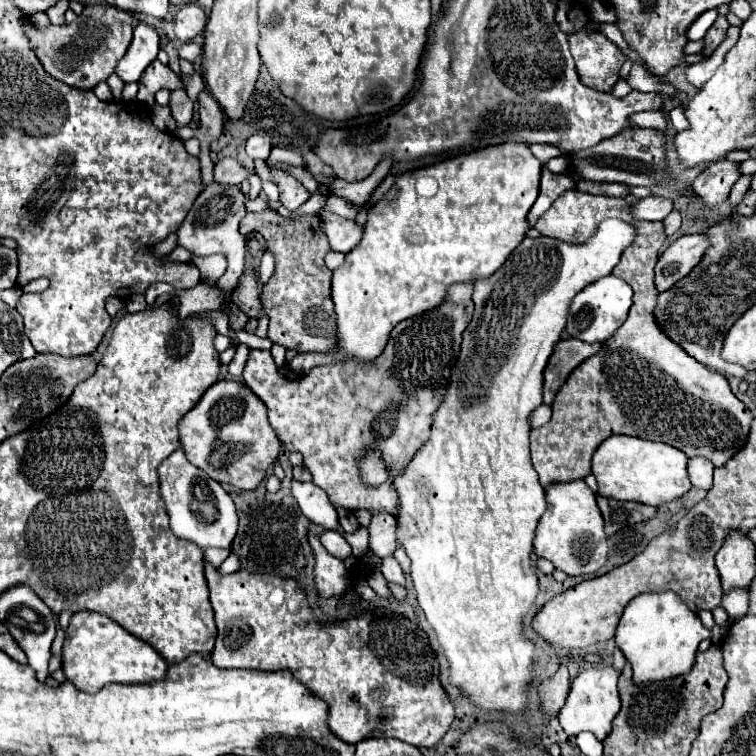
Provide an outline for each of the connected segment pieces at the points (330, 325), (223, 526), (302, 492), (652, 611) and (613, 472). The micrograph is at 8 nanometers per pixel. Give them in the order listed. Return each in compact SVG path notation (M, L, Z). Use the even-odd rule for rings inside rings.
M274 210L260 214L248 212L240 222L240 232L256 230L266 240L266 252L276 260L276 272L262 288L262 306L270 318L268 338L284 348L298 352L332 352L338 346L336 312L330 298L332 270L326 268L324 256L330 246L320 226L320 216L282 218Z
M178 448L168 460L160 464L158 480L160 480L160 498L170 518L170 530L176 536L186 538L198 544L200 548L210 548L210 546L230 548L236 536L238 516L232 498L226 494L220 482L212 480L204 470L188 462L182 448Z
M292 482L292 494L302 510L302 514L314 524L324 526L326 530L334 530L338 526L338 514L326 492L312 482Z
M652 592L640 594L628 602L620 616L614 642L632 666L632 682L644 684L686 674L694 664L698 644L711 637L710 630L706 630L700 618L684 606L680 596L674 592Z
M634 436L606 438L592 456L592 474L598 482L598 494L620 502L640 502L660 506L684 496L690 490L686 472L688 456L668 444L640 440Z

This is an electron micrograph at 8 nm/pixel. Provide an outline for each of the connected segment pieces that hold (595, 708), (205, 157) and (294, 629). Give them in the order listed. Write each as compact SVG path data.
M610 664L592 666L582 670L578 678L574 678L570 694L562 710L558 712L558 722L568 736L576 736L582 730L592 732L598 740L604 740L612 730L612 720L620 712L620 698L618 698L618 672Z
M202 90L198 94L198 104L200 104L200 126L198 129L191 129L190 127L177 128L176 134L182 141L196 137L200 140L200 170L202 170L202 186L206 188L208 182L214 180L214 164L210 158L211 143L222 134L222 122L224 122L224 114L218 106L218 102L208 96L206 90Z
M204 562L204 574L208 580L210 602L218 628L218 638L212 652L212 662L218 668L292 670L292 674L304 682L308 690L328 702L328 724L334 734L348 744L384 736L398 738L416 748L434 748L448 732L454 720L454 704L440 684L440 664L436 660L436 652L430 648L428 636L418 624L386 608L374 608L374 612L354 612L340 624L332 624L328 620L320 620L314 614L306 598L306 590L298 584L296 578L280 578L274 574L246 570L222 574L210 562Z

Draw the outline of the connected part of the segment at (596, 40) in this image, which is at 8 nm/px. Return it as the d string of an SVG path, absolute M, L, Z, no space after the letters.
M580 30L568 36L570 52L576 60L576 72L584 86L598 92L610 92L620 78L620 66L626 56L600 30Z

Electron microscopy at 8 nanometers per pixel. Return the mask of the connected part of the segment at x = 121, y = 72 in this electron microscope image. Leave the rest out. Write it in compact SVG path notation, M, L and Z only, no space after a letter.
M138 24L134 28L134 40L128 48L128 52L124 54L124 58L116 64L116 74L124 80L124 82L134 82L140 80L142 72L148 68L148 64L156 58L158 54L158 34L152 26L148 24Z

